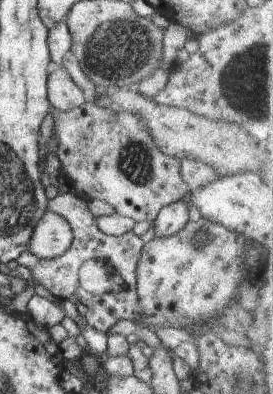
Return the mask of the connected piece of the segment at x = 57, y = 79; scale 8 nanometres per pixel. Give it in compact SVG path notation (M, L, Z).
M52 66L46 78L46 97L50 107L63 112L81 106L87 92L79 89L69 78L63 66Z

